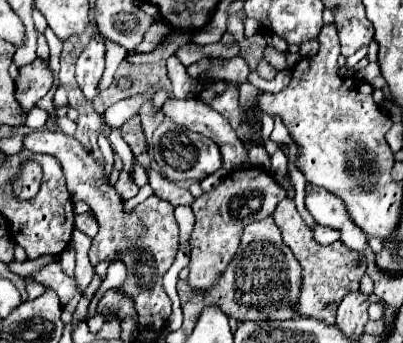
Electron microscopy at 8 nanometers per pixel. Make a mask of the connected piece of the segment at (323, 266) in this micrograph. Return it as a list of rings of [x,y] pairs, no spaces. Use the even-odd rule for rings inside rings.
[[[292,199],[278,203],[278,207],[274,211],[274,221],[282,229],[282,239],[294,251],[294,255],[298,257],[298,261],[302,265],[304,279],[302,279],[302,295],[298,301],[298,313],[302,317],[316,317],[316,319],[324,319],[326,323],[334,323],[334,319],[336,319],[334,313],[336,313],[342,297],[360,287],[360,279],[366,271],[366,259],[360,253],[346,249],[340,241],[326,245],[326,247],[316,243]]]

